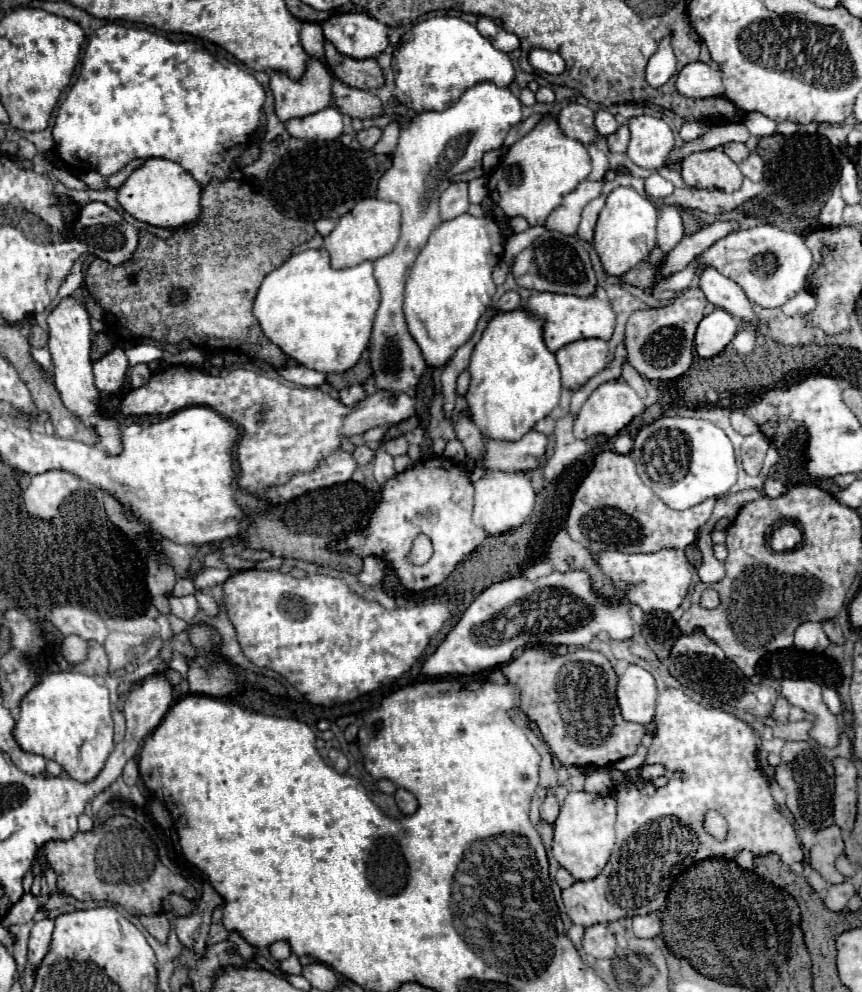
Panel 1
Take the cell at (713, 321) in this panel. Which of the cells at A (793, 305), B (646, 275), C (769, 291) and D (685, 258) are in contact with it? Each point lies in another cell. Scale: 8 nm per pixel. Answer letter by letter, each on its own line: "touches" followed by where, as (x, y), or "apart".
A: apart
B: apart
C: apart
D: apart

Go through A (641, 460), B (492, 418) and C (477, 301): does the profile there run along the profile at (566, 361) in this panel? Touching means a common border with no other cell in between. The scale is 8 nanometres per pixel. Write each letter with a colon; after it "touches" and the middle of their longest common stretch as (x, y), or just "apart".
A: apart
B: touches (557, 362)
C: apart

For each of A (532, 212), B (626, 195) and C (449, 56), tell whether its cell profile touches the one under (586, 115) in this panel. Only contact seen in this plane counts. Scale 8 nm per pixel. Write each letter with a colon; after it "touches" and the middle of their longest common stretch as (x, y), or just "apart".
A: touches (566, 135)
B: apart
C: apart

